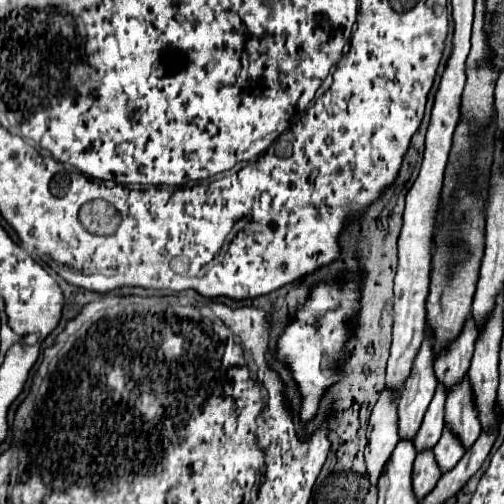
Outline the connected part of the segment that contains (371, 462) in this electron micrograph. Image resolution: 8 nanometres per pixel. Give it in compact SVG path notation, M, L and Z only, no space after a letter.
M384 391L372 409L368 423L368 449L364 453L364 461L370 485L376 487L376 481L384 465L388 463L388 457L392 455L396 443L398 443L396 405L392 403L392 395Z

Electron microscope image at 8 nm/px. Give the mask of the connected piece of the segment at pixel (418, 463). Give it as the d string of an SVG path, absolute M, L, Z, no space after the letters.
M424 451L416 457L414 469L412 469L412 491L416 493L416 499L422 501L440 479L440 469L434 461L432 451Z

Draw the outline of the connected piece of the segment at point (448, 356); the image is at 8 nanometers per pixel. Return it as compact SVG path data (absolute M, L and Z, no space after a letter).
M468 319L458 339L452 341L450 347L442 351L434 363L434 373L436 373L438 383L446 385L448 391L452 391L452 385L456 385L456 381L460 381L460 377L464 377L468 371L468 365L474 353L474 343L476 343L474 329L476 327L472 319Z

